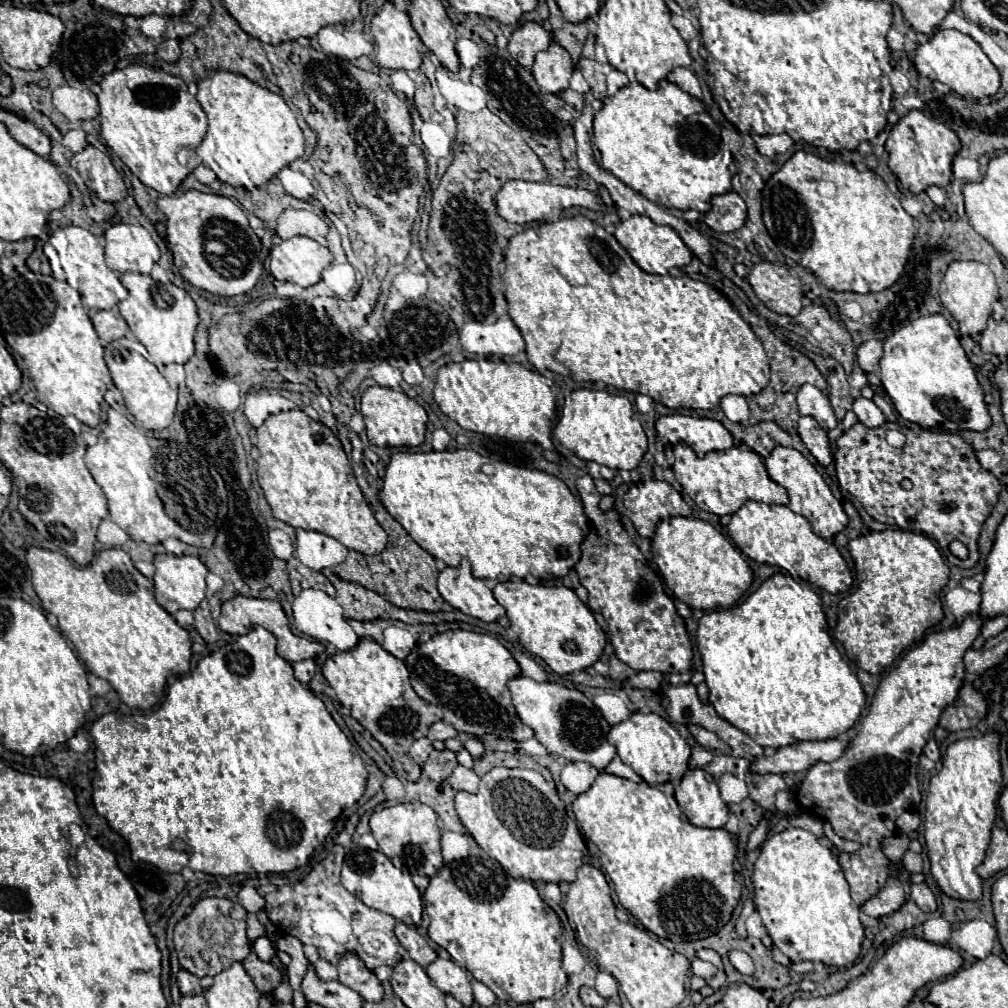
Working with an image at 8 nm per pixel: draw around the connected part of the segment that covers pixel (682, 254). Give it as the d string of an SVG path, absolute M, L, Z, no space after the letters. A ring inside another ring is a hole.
M632 215L630 219L622 221L616 227L614 237L630 253L630 257L636 261L636 265L640 269L644 269L646 273L666 275L672 267L686 267L692 261L692 253L684 245L684 241L680 239L680 235L672 227L668 227L668 225L656 225L646 215Z

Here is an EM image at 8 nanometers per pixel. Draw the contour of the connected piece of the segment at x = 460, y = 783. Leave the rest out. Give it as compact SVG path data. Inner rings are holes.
M458 765L458 767L454 769L454 773L448 777L448 783L450 783L450 787L456 789L456 791L476 793L476 791L478 791L480 777L478 777L472 769L466 769L466 767Z

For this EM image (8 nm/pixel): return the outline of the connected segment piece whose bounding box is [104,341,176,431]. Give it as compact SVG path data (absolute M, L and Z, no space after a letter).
M120 341L106 345L104 359L112 373L112 381L122 391L124 403L126 403L128 411L134 415L136 423L142 429L150 429L150 431L166 429L172 423L172 417L176 413L176 389L172 389L168 385L168 381L162 377L162 373L156 369L156 365L150 363L146 357L142 357L138 351L124 349L120 345Z

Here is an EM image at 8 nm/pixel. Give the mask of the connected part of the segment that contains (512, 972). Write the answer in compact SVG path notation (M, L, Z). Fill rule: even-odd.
M464 859L446 863L440 875L430 879L424 893L424 909L428 913L428 937L446 949L454 961L464 965L474 979L495 993L499 999L517 1004L532 1003L536 999L550 999L566 987L566 973L562 971L560 951L560 919L542 901L532 883L510 877L494 859Z

